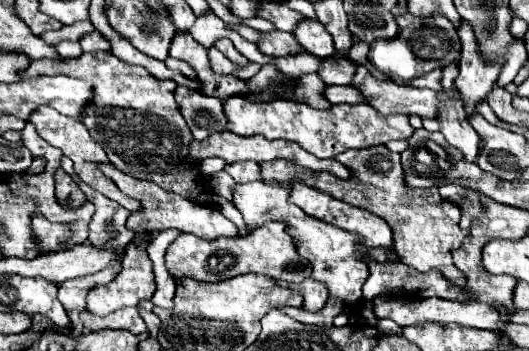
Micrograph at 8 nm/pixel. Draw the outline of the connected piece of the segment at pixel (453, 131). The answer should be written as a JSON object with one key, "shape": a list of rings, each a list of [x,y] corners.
{"shape":[[[458,60],[450,66],[444,68],[442,74],[442,86],[444,92],[438,92],[440,98],[440,112],[436,120],[424,118],[424,128],[426,130],[438,130],[444,134],[444,138],[458,148],[464,154],[466,162],[474,162],[478,156],[478,142],[480,136],[478,132],[468,124],[464,106],[460,102],[454,102],[450,98],[450,90],[454,88],[454,78],[458,76]]]}

